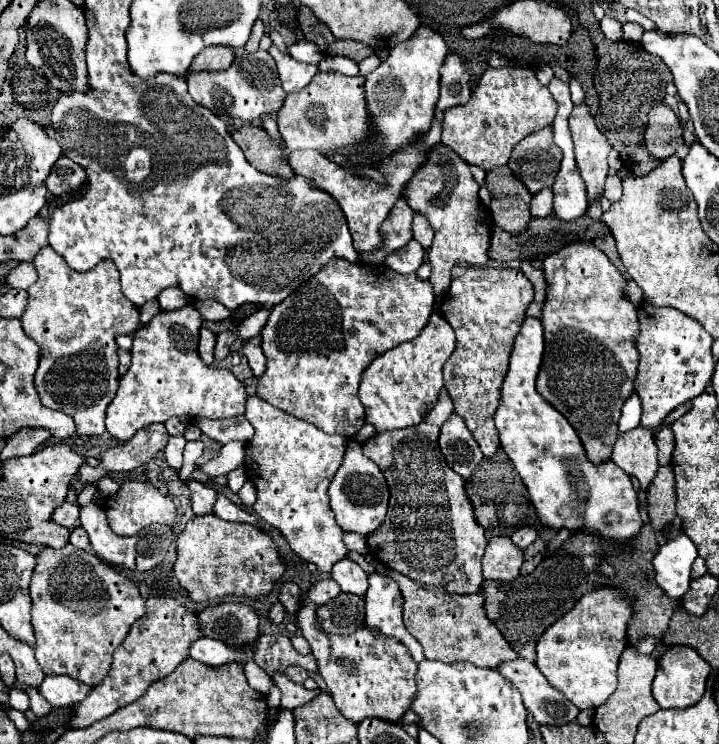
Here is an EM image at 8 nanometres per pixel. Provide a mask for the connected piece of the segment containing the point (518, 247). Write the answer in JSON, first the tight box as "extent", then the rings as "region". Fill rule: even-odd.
{"extent":[492,214,624,272],"region":[[[588,214],[576,218],[576,220],[560,220],[556,216],[548,216],[548,218],[532,218],[530,226],[526,232],[518,234],[518,236],[508,236],[508,232],[504,232],[502,228],[492,228],[492,258],[498,262],[510,262],[510,260],[526,260],[526,262],[534,262],[534,260],[544,260],[548,258],[552,252],[558,252],[560,248],[572,244],[572,242],[590,242],[594,244],[598,250],[602,250],[610,262],[624,272],[624,264],[620,260],[620,254],[616,252],[616,242],[614,236],[610,234],[610,228],[604,222],[596,222],[592,220]]]}

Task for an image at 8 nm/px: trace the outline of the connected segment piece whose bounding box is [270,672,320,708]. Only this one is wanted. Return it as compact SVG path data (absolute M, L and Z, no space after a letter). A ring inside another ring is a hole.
M274 672L272 682L280 688L282 692L282 704L280 708L296 708L296 706L304 706L306 702L314 700L320 692L320 688L316 690L306 690L302 684L294 684L292 680L288 680L282 672Z

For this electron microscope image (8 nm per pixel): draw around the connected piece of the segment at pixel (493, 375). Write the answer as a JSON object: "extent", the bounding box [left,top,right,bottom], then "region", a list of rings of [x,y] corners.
{"extent":[440,268,532,456],"region":[[[452,268],[452,282],[442,298],[440,314],[456,332],[456,350],[444,364],[444,386],[460,414],[480,444],[484,456],[494,456],[500,448],[500,434],[494,428],[494,414],[502,398],[502,382],[508,372],[514,338],[522,330],[526,308],[532,302],[532,284],[516,268]]]}

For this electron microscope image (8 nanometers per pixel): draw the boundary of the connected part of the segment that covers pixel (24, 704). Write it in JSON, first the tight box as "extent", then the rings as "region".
{"extent":[10,688,30,712],"region":[[[12,688],[10,690],[10,704],[12,708],[26,712],[30,708],[30,700],[28,700],[28,692],[24,692],[22,688]]]}

